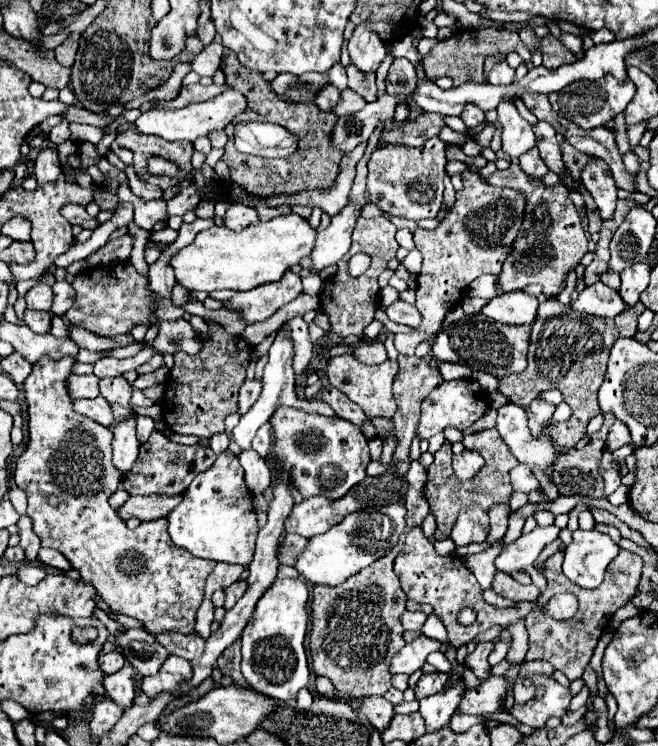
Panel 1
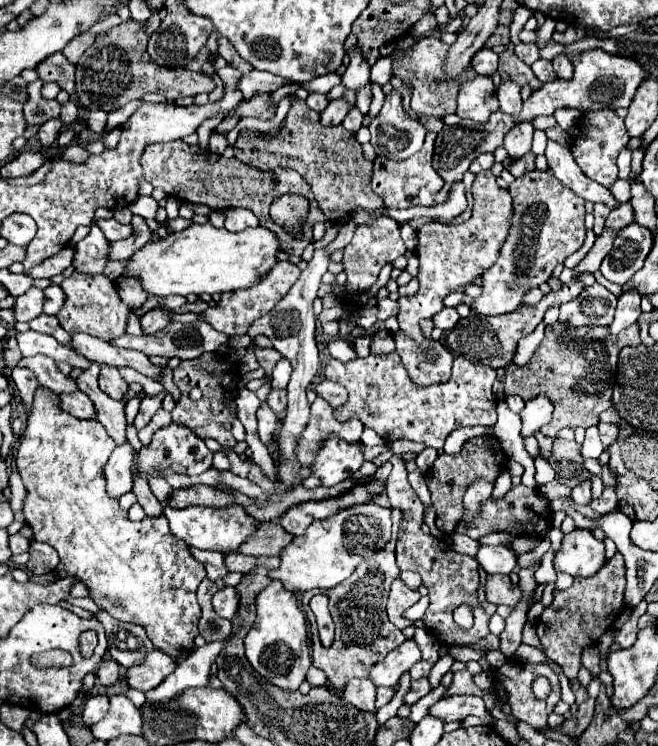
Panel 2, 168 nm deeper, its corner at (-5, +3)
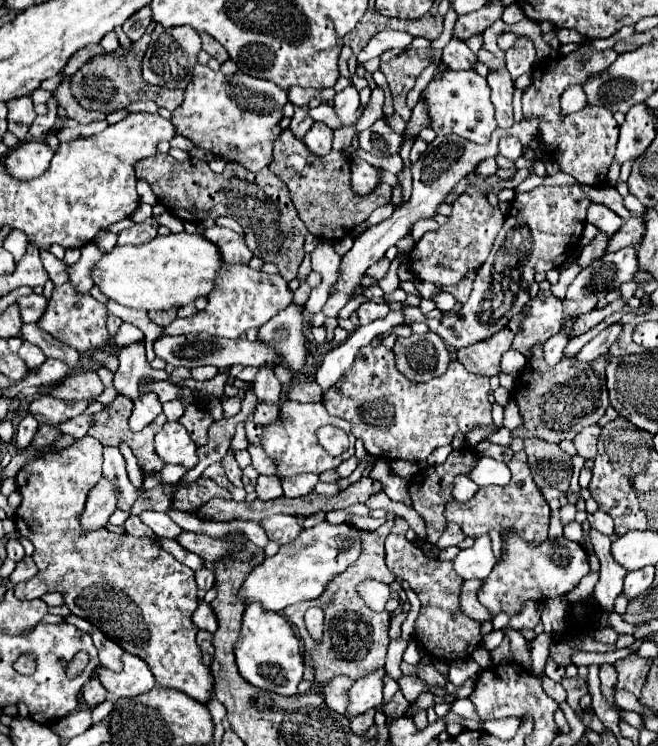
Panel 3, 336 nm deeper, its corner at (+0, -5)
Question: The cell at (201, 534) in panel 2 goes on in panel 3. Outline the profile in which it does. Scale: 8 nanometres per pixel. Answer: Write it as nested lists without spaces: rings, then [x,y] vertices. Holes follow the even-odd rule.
[[[142,511],[140,521],[146,523],[154,533],[158,533],[158,537],[166,537],[166,539],[176,539],[182,529],[168,517],[168,513],[156,513],[156,511]]]

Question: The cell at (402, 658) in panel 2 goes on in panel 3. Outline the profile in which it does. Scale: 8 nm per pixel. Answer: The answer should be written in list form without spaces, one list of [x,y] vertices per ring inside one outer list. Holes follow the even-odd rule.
[[[384,669],[370,673],[358,681],[354,681],[352,689],[348,691],[348,709],[346,717],[356,717],[366,713],[368,709],[380,707],[382,701],[382,677]]]

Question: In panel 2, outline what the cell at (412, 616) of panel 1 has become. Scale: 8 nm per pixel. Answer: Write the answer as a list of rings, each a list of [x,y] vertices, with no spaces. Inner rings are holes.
[[[395,579],[391,585],[391,595],[389,595],[389,603],[387,603],[387,615],[389,615],[391,623],[399,629],[413,625],[413,621],[405,617],[405,611],[419,599],[421,599],[419,591],[411,591],[401,579]]]

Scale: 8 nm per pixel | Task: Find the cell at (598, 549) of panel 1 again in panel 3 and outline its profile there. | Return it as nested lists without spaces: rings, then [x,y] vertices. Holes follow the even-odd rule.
[[[506,531],[502,535],[502,555],[492,573],[482,581],[482,587],[478,589],[478,601],[490,611],[492,619],[500,611],[506,615],[516,615],[524,609],[528,599],[544,603],[546,599],[570,593],[580,579],[588,575],[588,571],[588,553],[580,543],[558,537],[554,541],[544,541],[542,545],[530,545],[516,533]]]

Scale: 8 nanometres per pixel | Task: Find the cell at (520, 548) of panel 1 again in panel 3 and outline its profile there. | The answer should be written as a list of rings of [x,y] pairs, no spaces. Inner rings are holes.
[[[488,535],[478,537],[472,547],[462,549],[452,561],[454,571],[462,579],[486,579],[494,565],[496,565],[496,557],[492,553]]]

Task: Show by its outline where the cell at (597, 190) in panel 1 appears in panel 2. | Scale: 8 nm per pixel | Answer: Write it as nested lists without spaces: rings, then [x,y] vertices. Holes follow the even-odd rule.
[[[601,109],[601,111],[587,113],[587,119],[589,119],[589,127],[583,131],[583,137],[589,137],[589,139],[575,139],[573,141],[573,149],[571,149],[573,157],[575,157],[577,165],[581,167],[581,171],[587,177],[599,181],[605,187],[611,187],[619,179],[617,155],[623,149],[623,145],[629,143],[629,135],[627,135],[625,123],[611,109]]]

